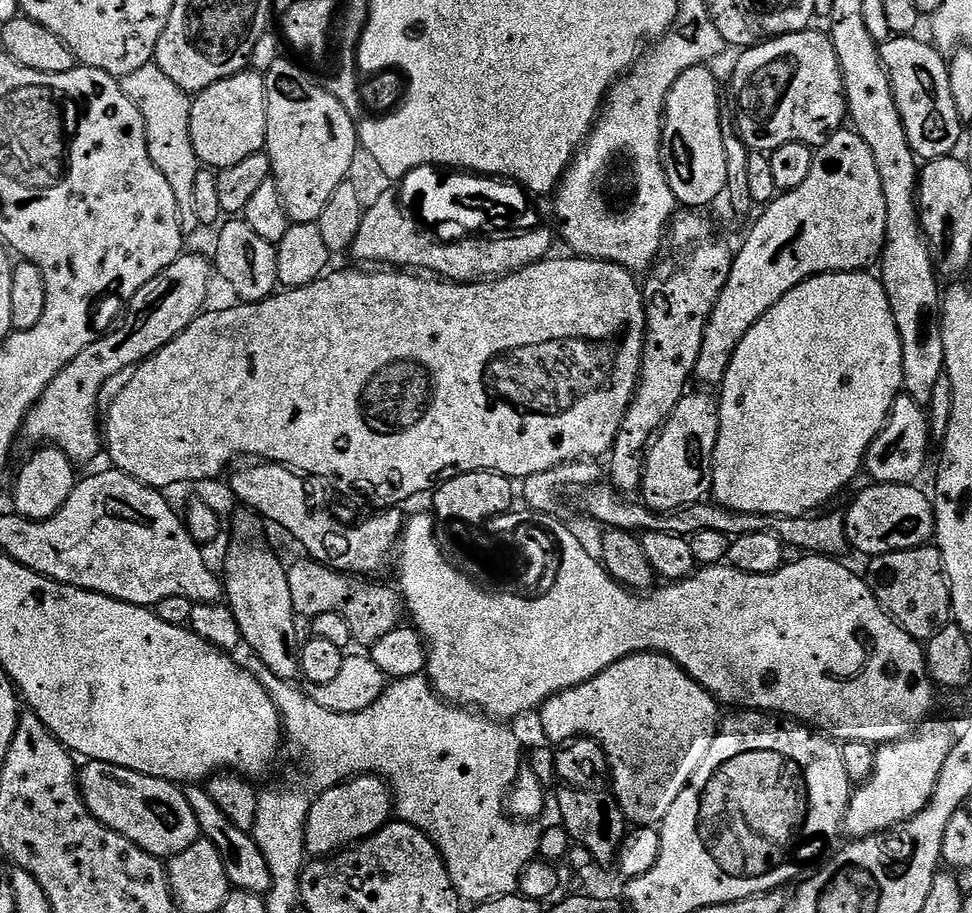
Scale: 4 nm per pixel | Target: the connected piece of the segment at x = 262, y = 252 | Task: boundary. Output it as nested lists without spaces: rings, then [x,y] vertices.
[[[228,218],[219,225],[220,237],[216,240],[216,256],[214,268],[220,276],[236,291],[235,299],[240,302],[257,304],[277,291],[278,258],[276,245],[266,242],[266,238],[258,238],[254,230],[242,218]]]

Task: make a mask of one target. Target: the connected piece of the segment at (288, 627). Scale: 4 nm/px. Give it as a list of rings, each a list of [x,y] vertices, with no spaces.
[[[240,510],[233,518],[232,532],[236,537],[224,560],[222,588],[226,593],[226,603],[238,622],[240,639],[246,648],[248,644],[247,651],[262,658],[270,674],[283,680],[295,681],[301,675],[301,645],[298,640],[296,644],[298,617],[294,602],[291,601],[288,568],[264,545],[260,537],[260,524],[261,517],[251,510]]]

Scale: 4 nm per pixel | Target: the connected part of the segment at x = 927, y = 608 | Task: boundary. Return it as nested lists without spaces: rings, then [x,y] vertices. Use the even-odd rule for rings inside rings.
[[[925,546],[887,552],[873,556],[868,562],[866,577],[874,598],[914,639],[926,642],[935,632],[949,623],[952,614],[952,595],[939,548]]]

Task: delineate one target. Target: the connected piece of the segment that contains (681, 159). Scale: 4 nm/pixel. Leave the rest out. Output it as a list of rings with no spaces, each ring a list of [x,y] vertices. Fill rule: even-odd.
[[[699,64],[686,70],[670,90],[664,107],[664,169],[670,188],[674,190],[677,205],[688,210],[704,210],[707,204],[725,195],[728,187],[726,178],[726,133],[720,125],[720,84],[711,72],[711,67]]]

